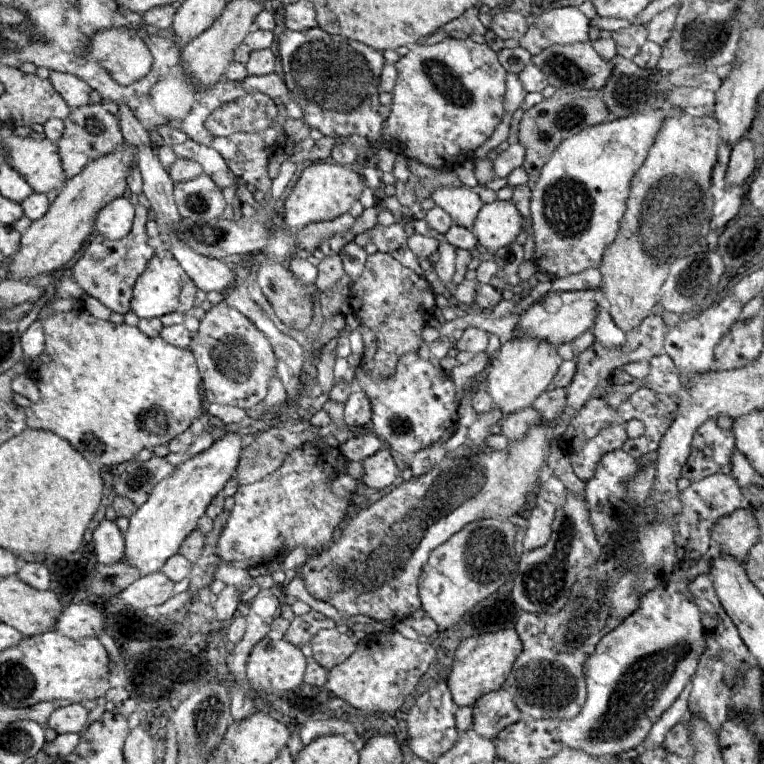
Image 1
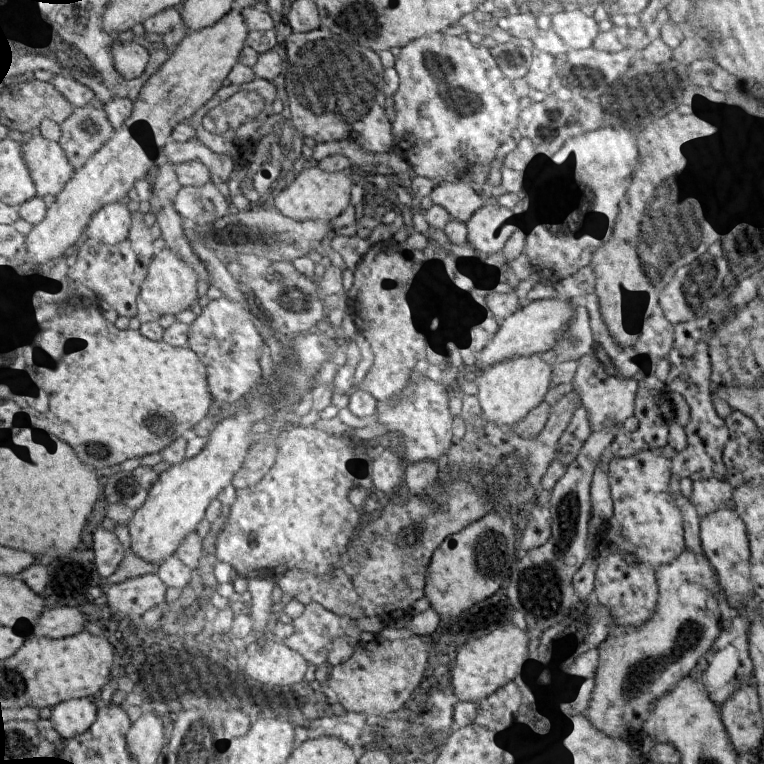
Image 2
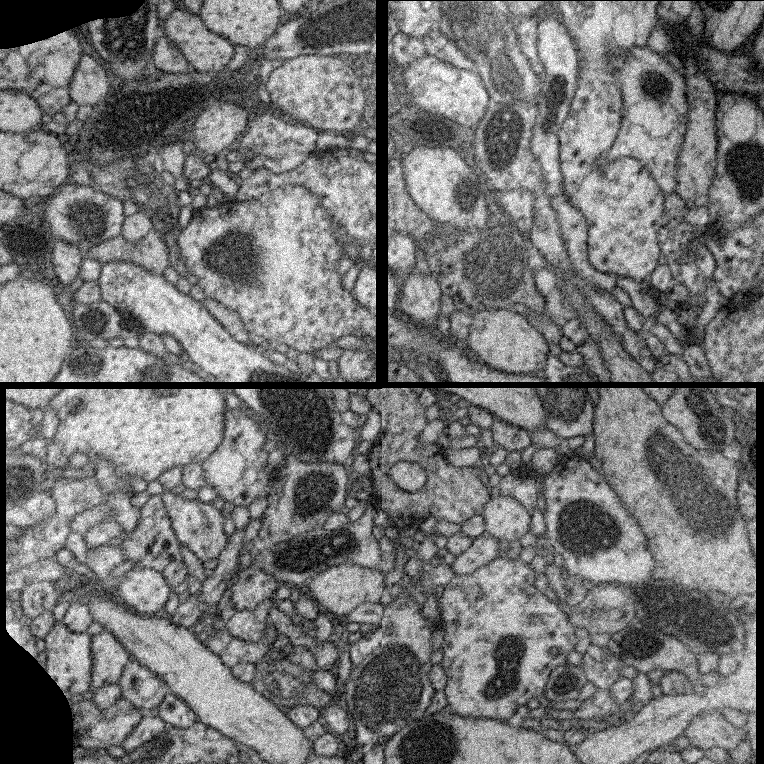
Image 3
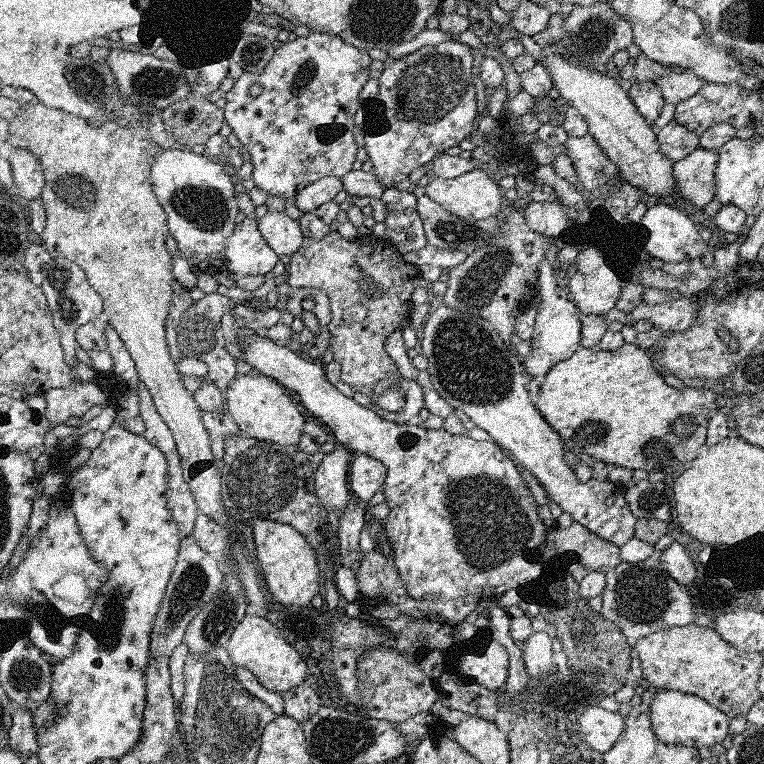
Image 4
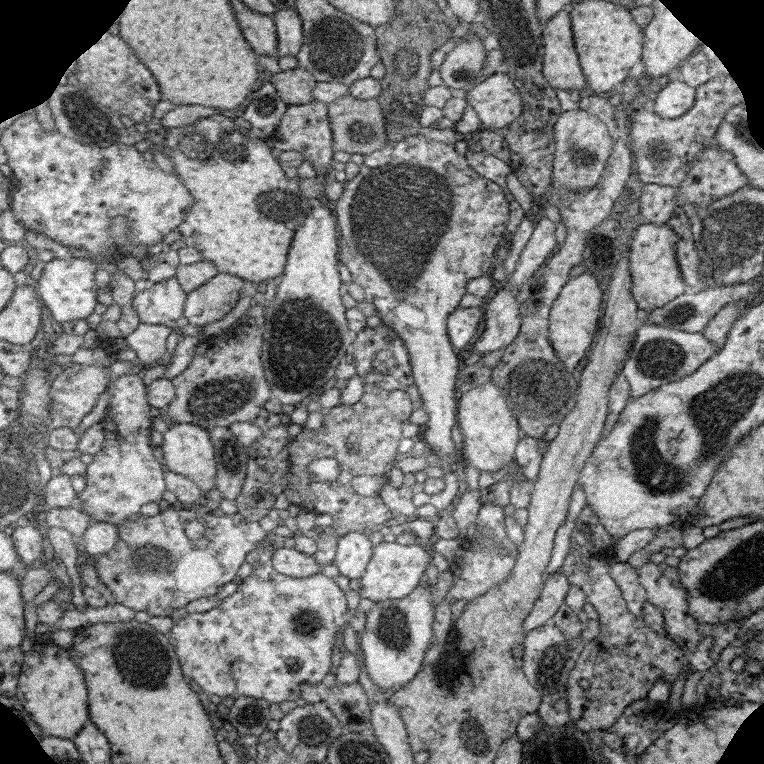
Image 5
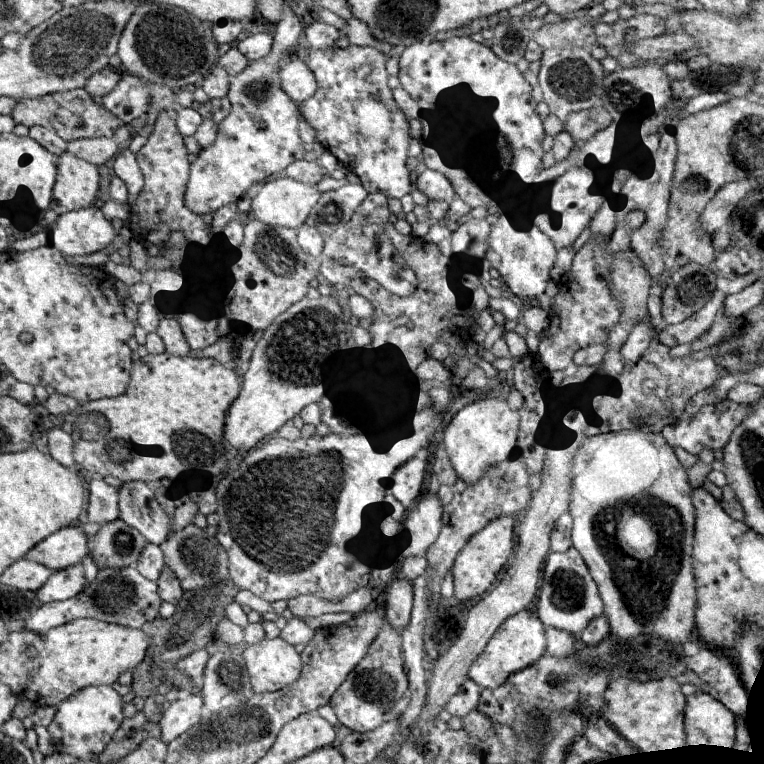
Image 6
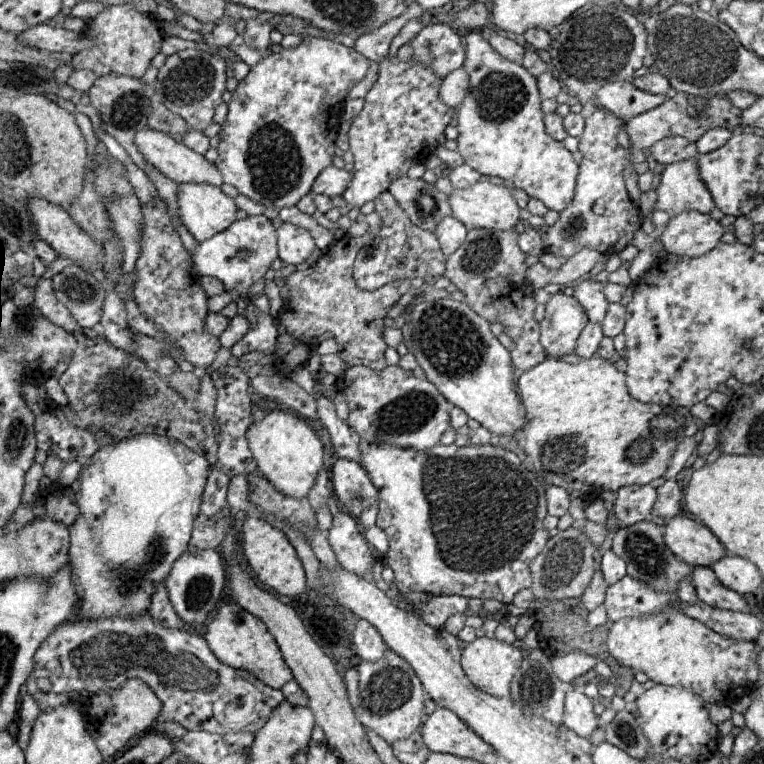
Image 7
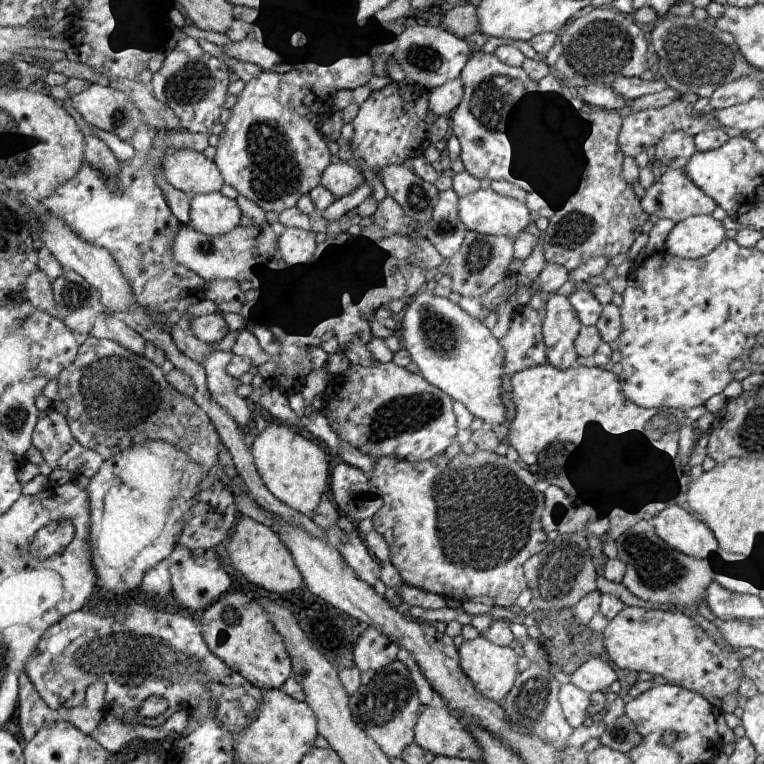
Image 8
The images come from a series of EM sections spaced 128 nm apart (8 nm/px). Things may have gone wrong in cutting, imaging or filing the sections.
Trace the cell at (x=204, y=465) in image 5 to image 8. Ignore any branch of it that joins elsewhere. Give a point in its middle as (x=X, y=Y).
(x=485, y=212)

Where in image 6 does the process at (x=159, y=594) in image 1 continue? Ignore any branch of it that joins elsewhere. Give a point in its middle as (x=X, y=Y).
(x=121, y=597)

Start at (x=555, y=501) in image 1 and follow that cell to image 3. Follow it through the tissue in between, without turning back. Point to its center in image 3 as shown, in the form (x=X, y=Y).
(x=518, y=203)

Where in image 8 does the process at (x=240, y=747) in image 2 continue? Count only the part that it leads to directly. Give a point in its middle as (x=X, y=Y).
(x=439, y=731)

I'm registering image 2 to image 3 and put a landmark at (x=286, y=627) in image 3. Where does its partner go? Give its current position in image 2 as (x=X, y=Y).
(x=237, y=167)

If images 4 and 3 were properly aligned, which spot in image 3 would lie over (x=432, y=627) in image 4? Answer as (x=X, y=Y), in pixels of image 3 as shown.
(x=281, y=150)

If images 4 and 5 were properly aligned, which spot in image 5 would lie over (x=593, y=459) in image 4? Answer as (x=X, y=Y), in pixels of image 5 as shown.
(x=280, y=182)

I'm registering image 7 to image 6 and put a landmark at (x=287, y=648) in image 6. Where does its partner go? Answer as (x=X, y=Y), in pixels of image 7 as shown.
(x=476, y=648)

